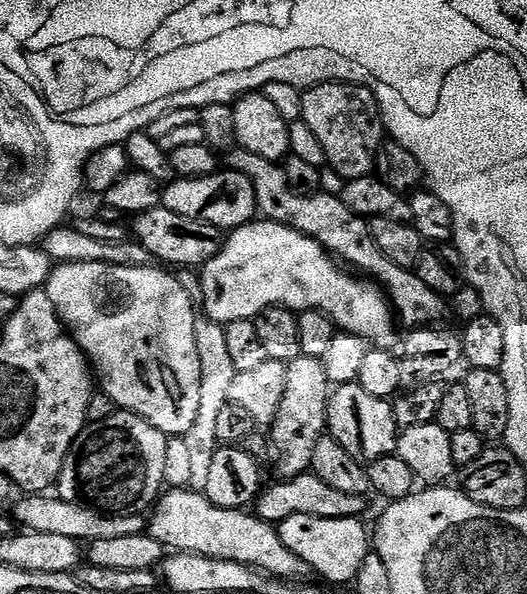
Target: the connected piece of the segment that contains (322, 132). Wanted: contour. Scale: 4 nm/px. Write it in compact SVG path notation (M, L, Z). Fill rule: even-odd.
M318 83L302 91L302 100L301 122L312 129L324 148L326 167L334 170L342 181L374 175L378 166L378 151L384 142L384 128L382 110L378 108L373 93L360 84Z

